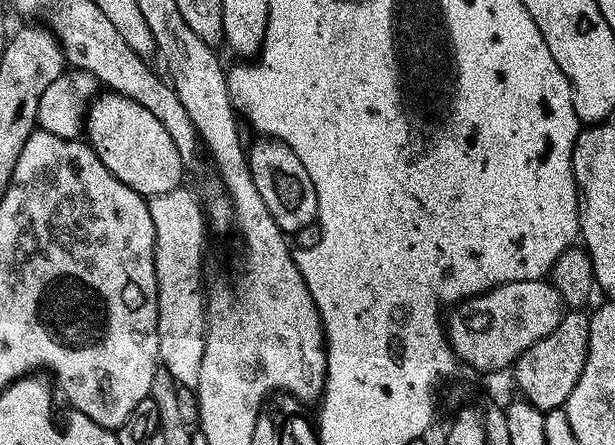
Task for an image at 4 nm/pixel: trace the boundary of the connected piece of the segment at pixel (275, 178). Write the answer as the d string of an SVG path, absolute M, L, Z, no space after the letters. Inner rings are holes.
M261 136L246 149L250 175L254 179L254 187L258 187L258 195L262 195L262 203L270 210L274 223L286 235L295 235L302 227L313 224L317 220L318 195L314 191L314 183L306 167L302 167L302 159L294 155L294 151L286 143L276 141L273 137Z

